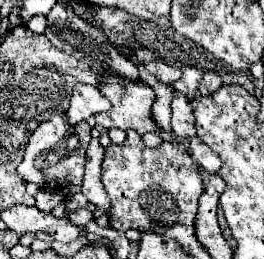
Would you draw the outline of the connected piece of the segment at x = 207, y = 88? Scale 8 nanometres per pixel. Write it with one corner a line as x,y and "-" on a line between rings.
209,70
205,76
203,76
203,80
201,80
201,84
199,84
199,92
203,94
203,96
207,96
207,94
213,94
213,92
217,92
219,90
219,86
223,84
223,78
221,78
221,72
213,72
213,70

